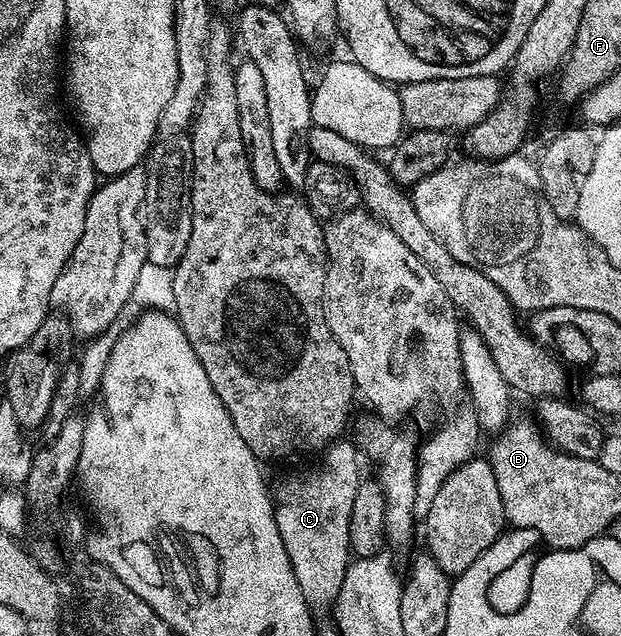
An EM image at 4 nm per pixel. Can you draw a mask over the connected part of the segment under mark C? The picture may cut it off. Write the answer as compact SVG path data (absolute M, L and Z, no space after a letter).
M336 440L322 451L320 458L323 459L320 460L319 466L313 467L312 470L303 470L300 474L291 474L273 486L277 532L281 532L281 544L285 544L285 552L289 552L289 564L293 564L293 576L297 576L301 596L305 596L305 604L312 612L330 611L334 607L335 599L345 580L349 559L352 557L349 544L349 512L353 512L353 496L357 496L361 481L361 454L354 441L343 441Z

